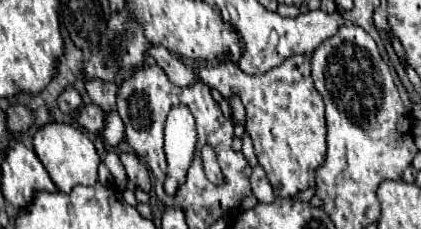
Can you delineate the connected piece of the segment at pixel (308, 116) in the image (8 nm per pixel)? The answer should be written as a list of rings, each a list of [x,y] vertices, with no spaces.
[[[150,46],[148,54],[156,58],[170,80],[178,86],[190,86],[196,78],[200,78],[210,88],[218,88],[224,98],[230,98],[232,92],[242,98],[246,108],[244,126],[252,136],[256,158],[266,170],[276,196],[290,198],[296,192],[314,186],[314,170],[326,156],[326,120],[322,96],[316,92],[310,76],[308,54],[290,56],[290,60],[284,60],[280,66],[262,76],[248,76],[230,62],[222,62],[214,68],[200,66],[192,70],[162,46]]]

